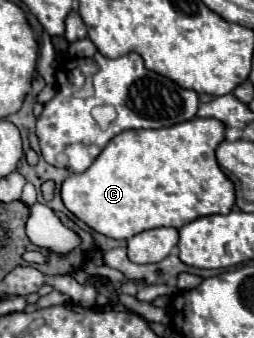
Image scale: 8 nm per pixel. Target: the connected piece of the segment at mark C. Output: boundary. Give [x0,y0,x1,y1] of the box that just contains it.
[60,118,234,240]

